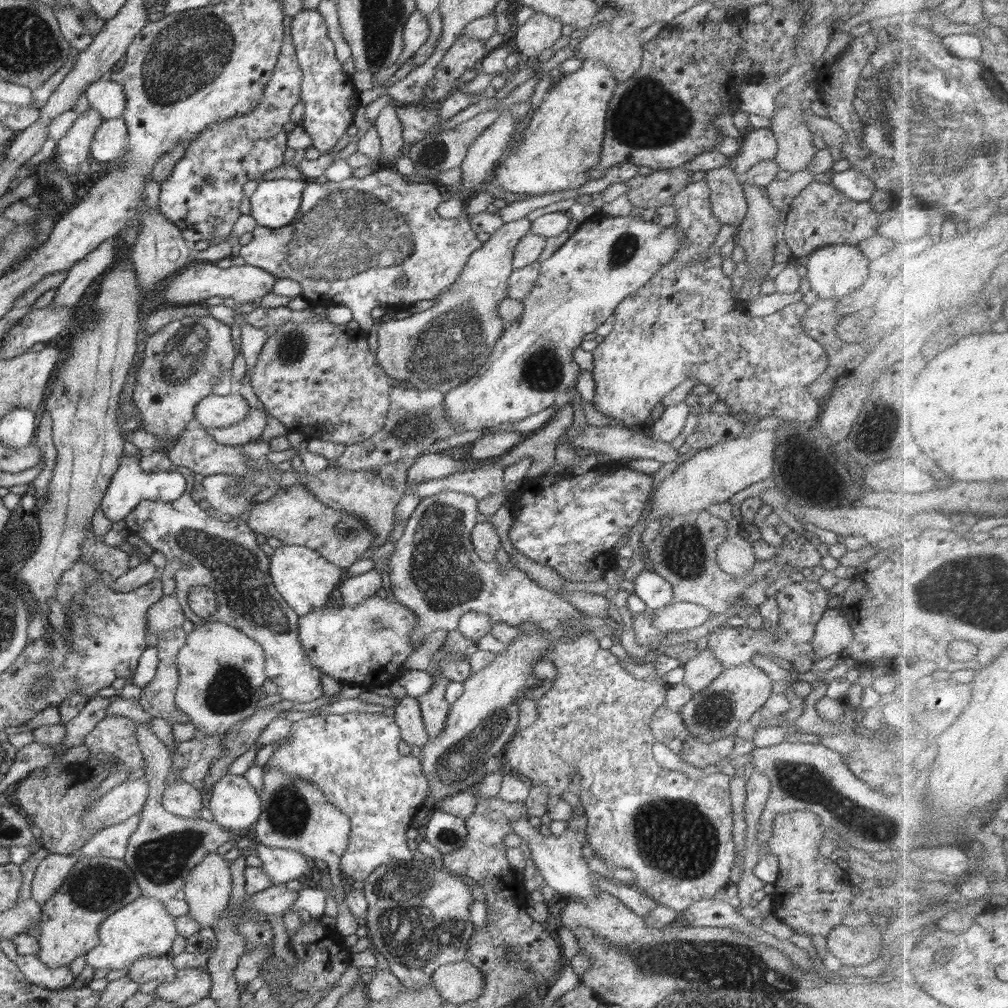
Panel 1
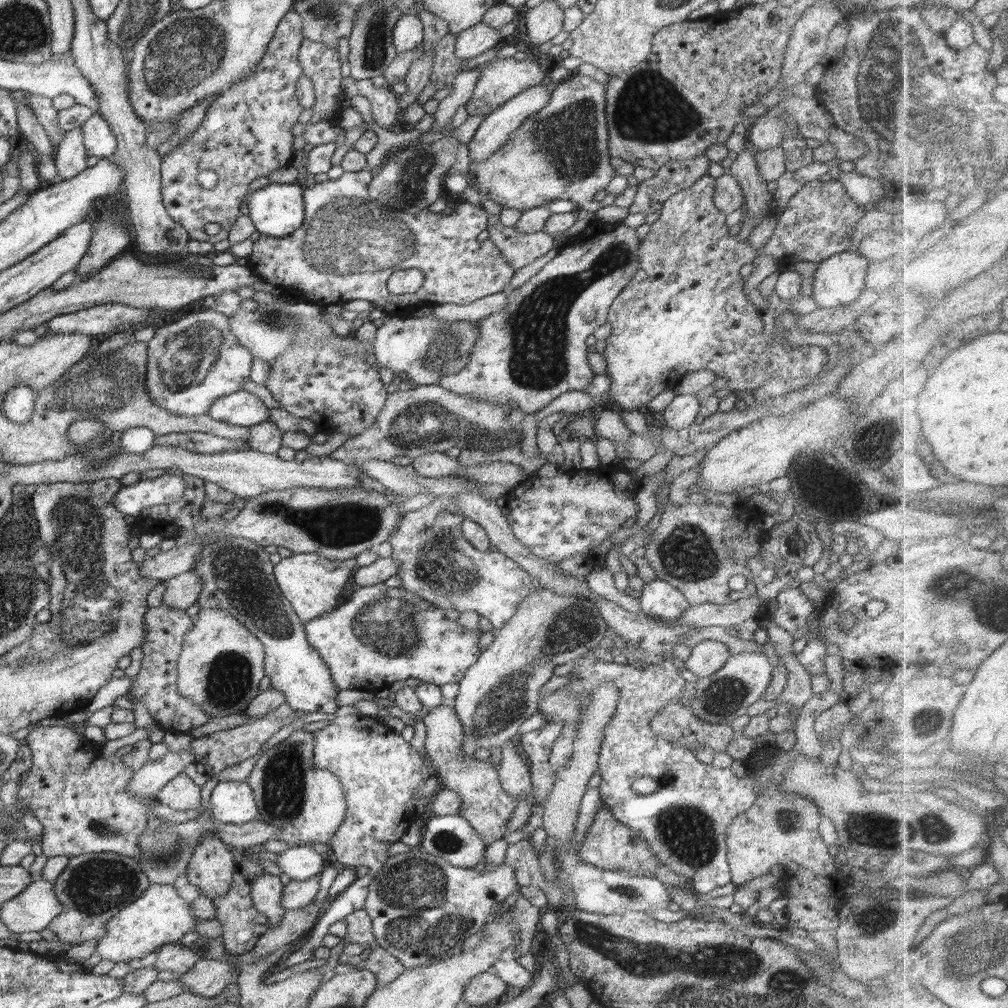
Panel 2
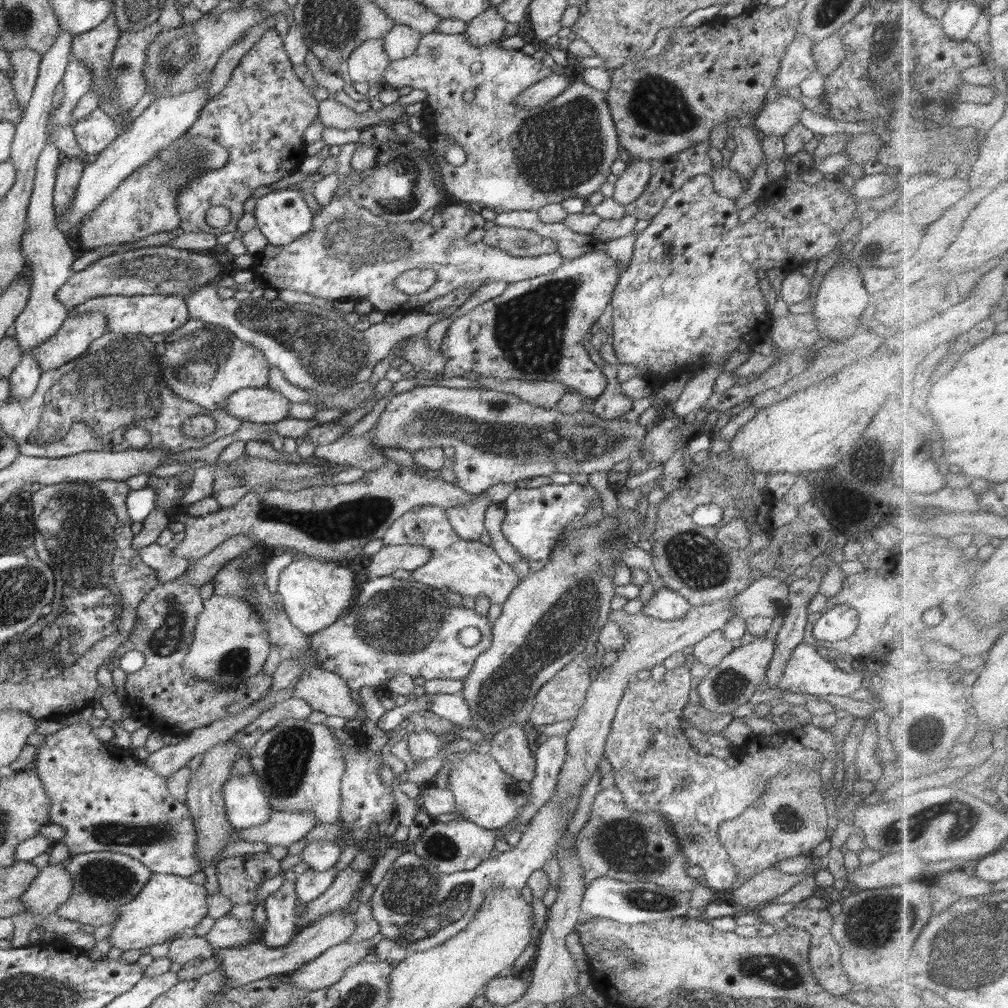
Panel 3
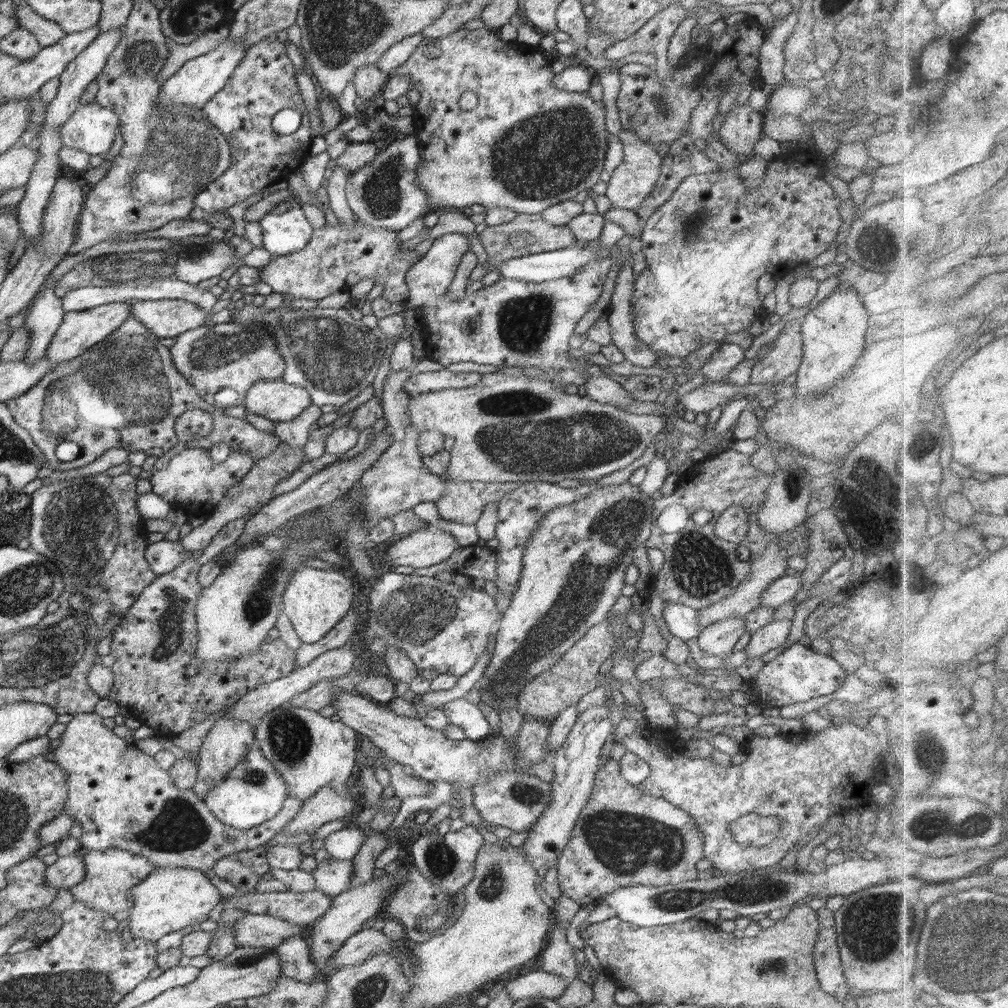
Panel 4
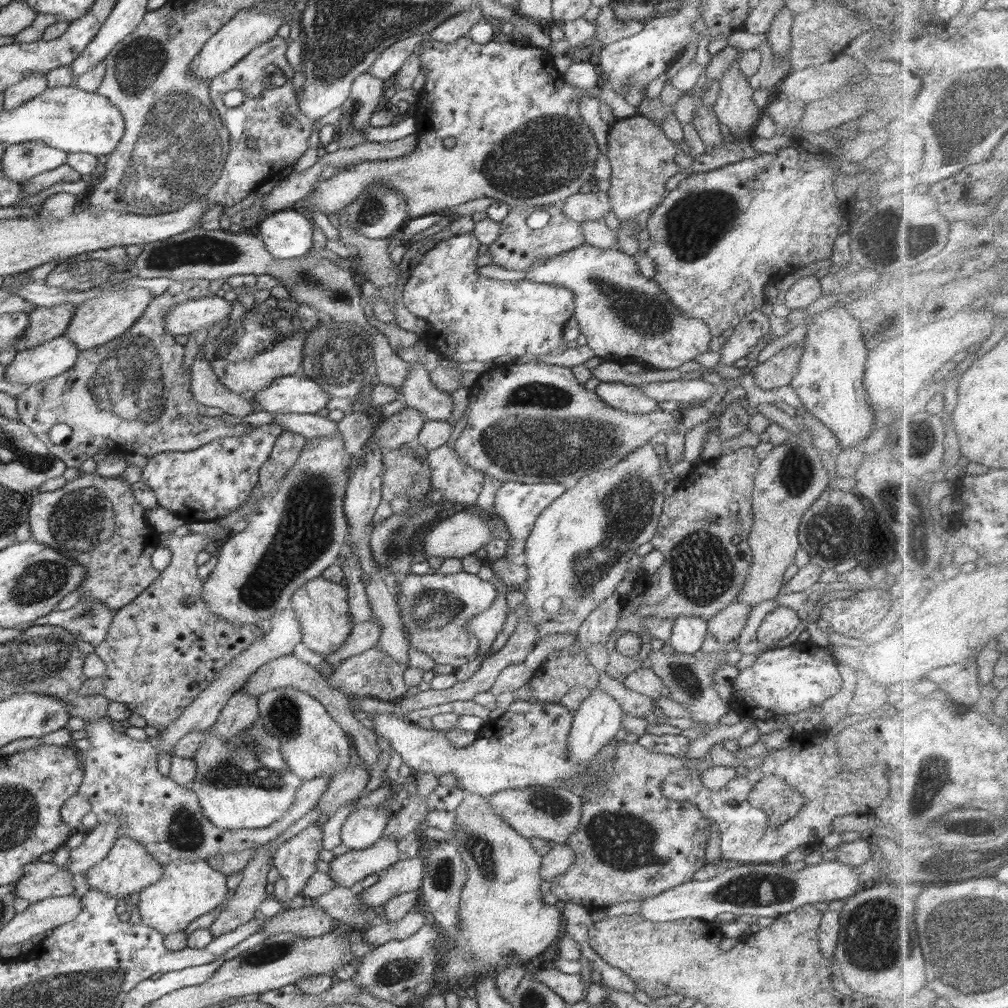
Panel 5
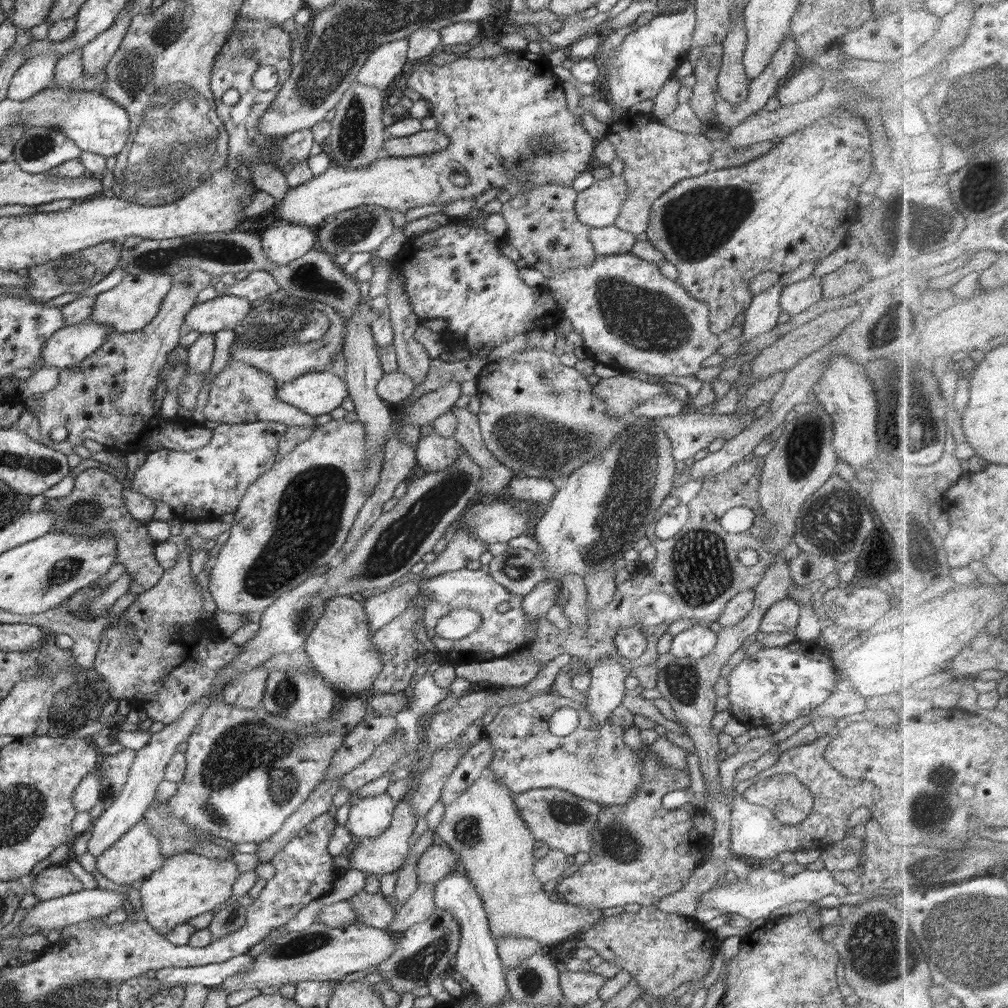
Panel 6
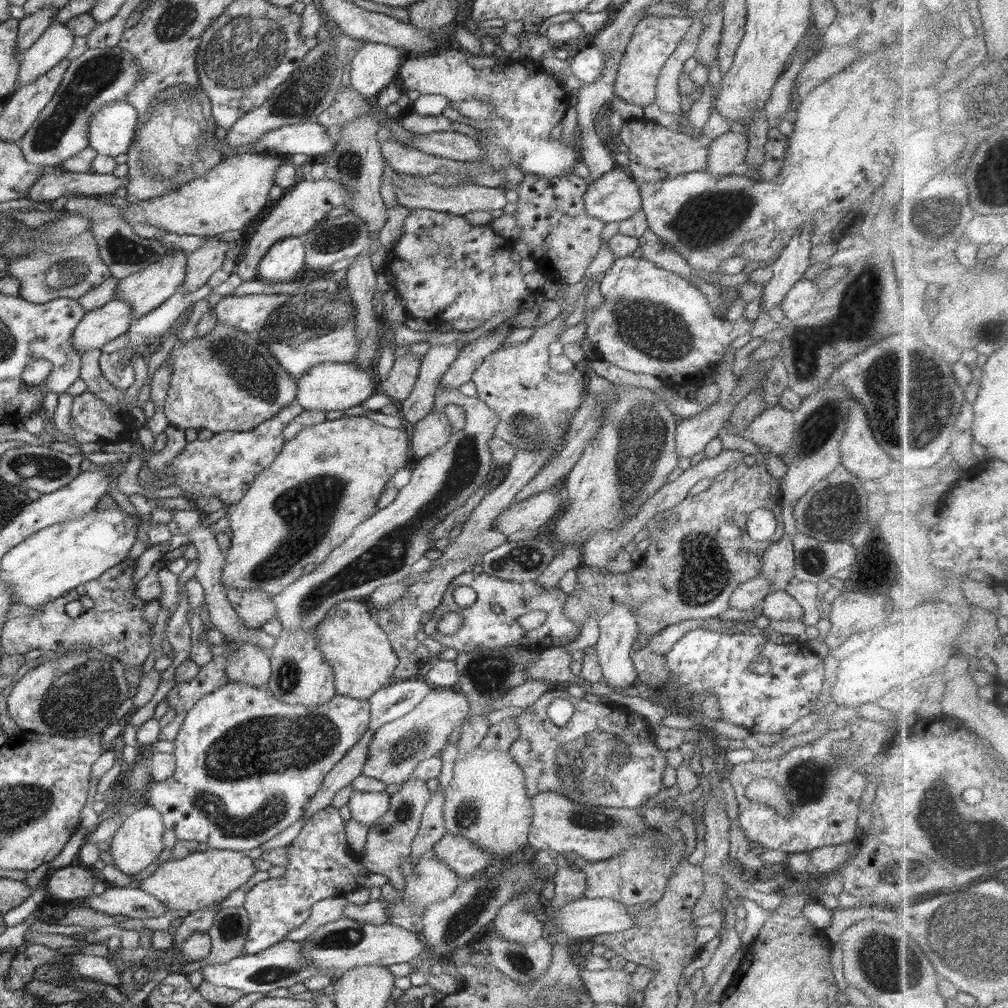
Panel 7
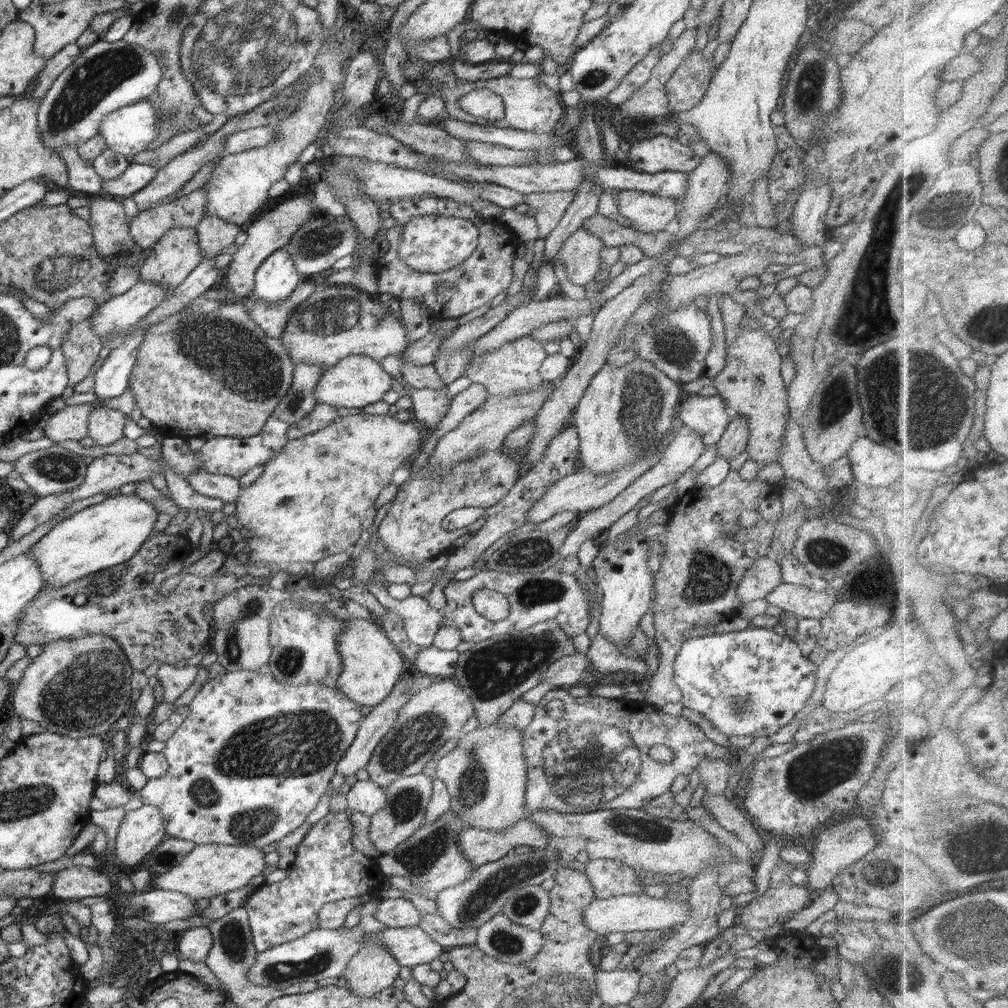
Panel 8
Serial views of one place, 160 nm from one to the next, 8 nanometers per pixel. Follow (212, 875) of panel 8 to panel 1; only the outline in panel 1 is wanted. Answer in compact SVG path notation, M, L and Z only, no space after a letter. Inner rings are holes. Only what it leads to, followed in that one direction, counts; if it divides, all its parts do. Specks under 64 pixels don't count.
M140 896L116 912L108 915L98 927L98 946L85 953L86 964L96 970L128 968L137 958L156 958L166 955L177 937L175 917L167 913L162 900Z

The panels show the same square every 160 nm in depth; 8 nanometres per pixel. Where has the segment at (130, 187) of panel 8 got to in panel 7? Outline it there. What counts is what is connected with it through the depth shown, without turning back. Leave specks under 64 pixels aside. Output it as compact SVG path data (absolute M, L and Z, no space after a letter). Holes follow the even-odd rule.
M46 169L28 189L25 198L34 202L55 201L64 194L68 196L111 197L116 188L125 187L129 176L118 179L110 174L77 173Z

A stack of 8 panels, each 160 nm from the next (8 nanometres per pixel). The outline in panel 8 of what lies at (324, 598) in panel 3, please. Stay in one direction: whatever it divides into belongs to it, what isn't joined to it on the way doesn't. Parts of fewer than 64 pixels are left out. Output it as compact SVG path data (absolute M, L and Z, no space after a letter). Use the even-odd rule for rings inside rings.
M348 618L348 626L338 638L337 651L343 664L337 678L340 693L362 707L379 706L391 694L406 670L404 655L400 654L385 632L371 619Z

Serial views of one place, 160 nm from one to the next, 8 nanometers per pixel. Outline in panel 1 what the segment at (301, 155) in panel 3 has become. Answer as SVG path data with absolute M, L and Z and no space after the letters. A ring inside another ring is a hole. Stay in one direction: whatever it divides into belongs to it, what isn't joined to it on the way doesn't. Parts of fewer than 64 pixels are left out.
M285 16L285 35L281 44L281 51L272 71L272 77L268 80L268 85L264 89L264 97L260 98L254 110L246 115L236 115L234 119L222 119L212 123L210 127L204 129L190 145L186 148L184 158L174 166L170 176L161 182L159 192L159 210L168 221L174 223L180 229L181 236L188 242L195 243L198 240L224 240L232 235L232 230L236 220L242 216L240 213L240 200L244 191L242 186L248 180L258 181L264 172L271 171L284 164L284 153L286 152L288 133L283 130L286 123L291 122L290 115L292 109L299 102L302 84L302 71L298 66L294 45L291 37L292 16ZM206 178L212 178L212 183L206 184Z

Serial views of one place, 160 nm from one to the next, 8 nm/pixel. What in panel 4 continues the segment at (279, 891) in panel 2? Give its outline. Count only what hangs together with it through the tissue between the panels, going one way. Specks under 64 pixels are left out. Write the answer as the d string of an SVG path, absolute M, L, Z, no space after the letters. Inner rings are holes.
M292 935L274 948L279 954L282 975L305 983L324 980L320 968L311 959L309 946L306 936Z

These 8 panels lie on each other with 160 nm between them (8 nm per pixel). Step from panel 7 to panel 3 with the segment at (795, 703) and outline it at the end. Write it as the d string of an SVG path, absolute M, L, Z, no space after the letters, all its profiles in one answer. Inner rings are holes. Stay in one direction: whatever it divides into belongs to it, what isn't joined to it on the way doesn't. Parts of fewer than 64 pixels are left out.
M661 587L656 590L654 597L643 607L642 613L651 618L670 622L682 618L691 610L688 600L676 592ZM801 643L792 651L787 660L776 689L781 693L802 693L814 695L818 698L828 699L832 696L848 696L859 689L859 684L864 680L864 673L848 674L818 653L816 646Z

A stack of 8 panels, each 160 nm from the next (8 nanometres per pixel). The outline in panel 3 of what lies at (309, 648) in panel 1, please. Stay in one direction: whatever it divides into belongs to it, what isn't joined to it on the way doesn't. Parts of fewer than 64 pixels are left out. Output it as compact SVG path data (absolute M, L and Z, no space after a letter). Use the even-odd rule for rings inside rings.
M382 576L382 578L369 579L364 582L354 608L346 616L340 616L332 626L312 634L307 640L310 649L315 652L315 662L318 666L341 676L351 691L359 691L364 686L377 690L383 688L399 672L409 674L414 678L420 676L424 680L465 679L472 670L476 658L490 648L492 627L488 623L488 616L482 617L474 609L451 606L440 590L432 589L412 578L402 581L392 576ZM468 627L477 628L482 633L482 640L472 648L466 648L458 640L458 633Z

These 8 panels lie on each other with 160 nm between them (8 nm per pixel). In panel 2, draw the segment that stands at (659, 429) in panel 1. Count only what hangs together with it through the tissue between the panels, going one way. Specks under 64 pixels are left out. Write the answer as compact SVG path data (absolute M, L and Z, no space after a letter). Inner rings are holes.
M679 394L662 411L664 426L672 430L682 430L694 423L700 412L700 402L696 394Z

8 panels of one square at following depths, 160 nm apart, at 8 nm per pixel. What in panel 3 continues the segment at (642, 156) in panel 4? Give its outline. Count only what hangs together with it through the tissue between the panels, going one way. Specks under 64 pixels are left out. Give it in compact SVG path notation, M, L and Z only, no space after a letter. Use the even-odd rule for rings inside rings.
M629 158L627 165L626 170L614 182L615 193L612 196L622 206L634 202L643 193L652 176L651 161Z

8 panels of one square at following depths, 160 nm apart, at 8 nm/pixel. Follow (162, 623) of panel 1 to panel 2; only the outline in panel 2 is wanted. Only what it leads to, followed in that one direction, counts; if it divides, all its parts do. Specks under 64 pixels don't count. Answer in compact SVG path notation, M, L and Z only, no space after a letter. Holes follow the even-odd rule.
M196 571L182 573L166 580L166 590L162 594L162 605L170 609L186 611L198 600L202 592L202 579Z

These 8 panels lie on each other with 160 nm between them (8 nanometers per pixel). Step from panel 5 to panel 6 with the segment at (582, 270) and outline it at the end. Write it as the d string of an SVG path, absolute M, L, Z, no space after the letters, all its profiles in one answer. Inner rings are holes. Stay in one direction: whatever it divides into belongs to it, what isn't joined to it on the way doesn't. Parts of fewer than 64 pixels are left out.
M631 254L596 255L585 267L547 276L543 282L558 301L562 317L572 322L583 338L582 346L596 364L618 370L634 370L645 376L690 376L702 370L702 362L721 346L709 329L709 308L690 296L675 280L666 278L656 263Z

